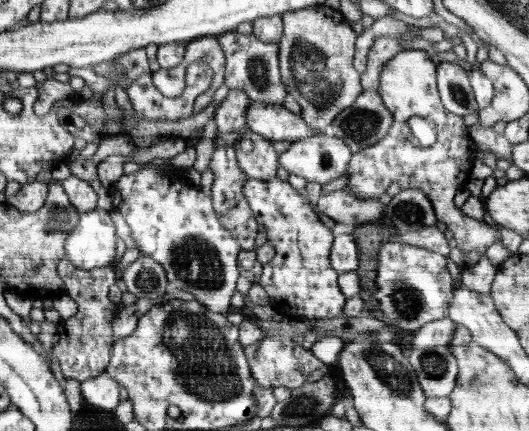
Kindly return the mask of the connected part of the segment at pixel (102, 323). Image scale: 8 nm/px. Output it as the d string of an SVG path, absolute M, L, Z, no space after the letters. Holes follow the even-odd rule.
M67 257L60 260L59 274L67 282L68 295L77 303L76 315L61 323L61 340L52 347L52 353L59 359L64 377L77 379L80 382L91 377L102 375L111 363L110 347L114 343L112 310L114 306L108 298L108 289L114 285L116 276L111 266L83 270ZM68 357L70 357L70 373L68 375Z

